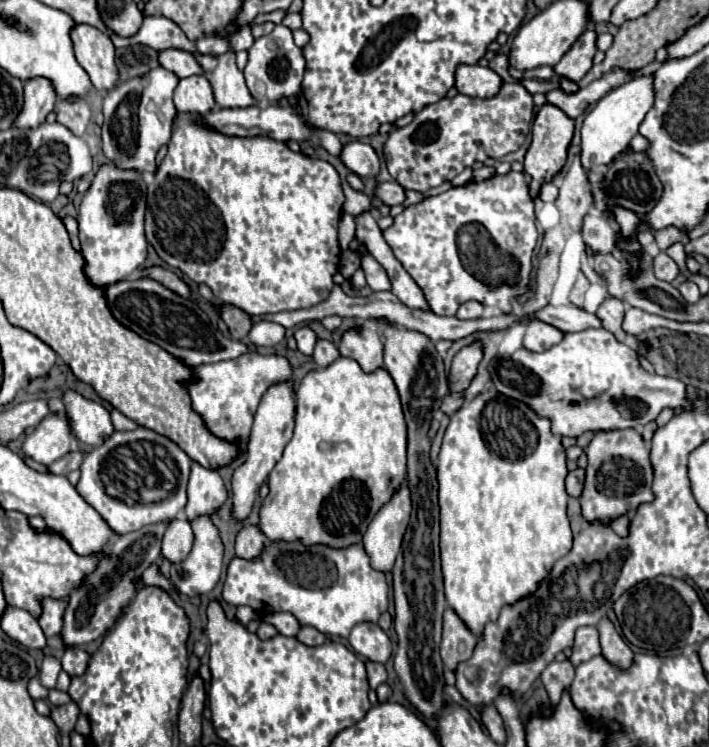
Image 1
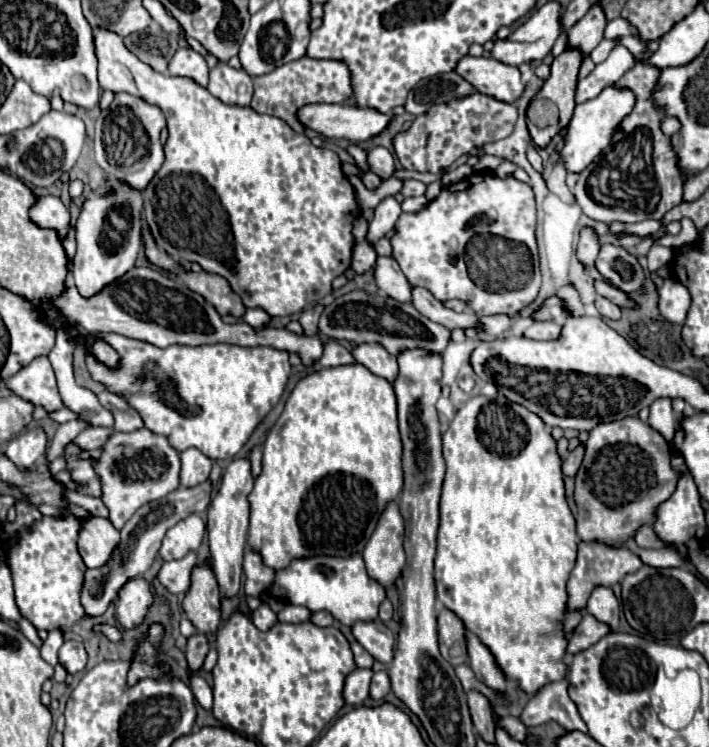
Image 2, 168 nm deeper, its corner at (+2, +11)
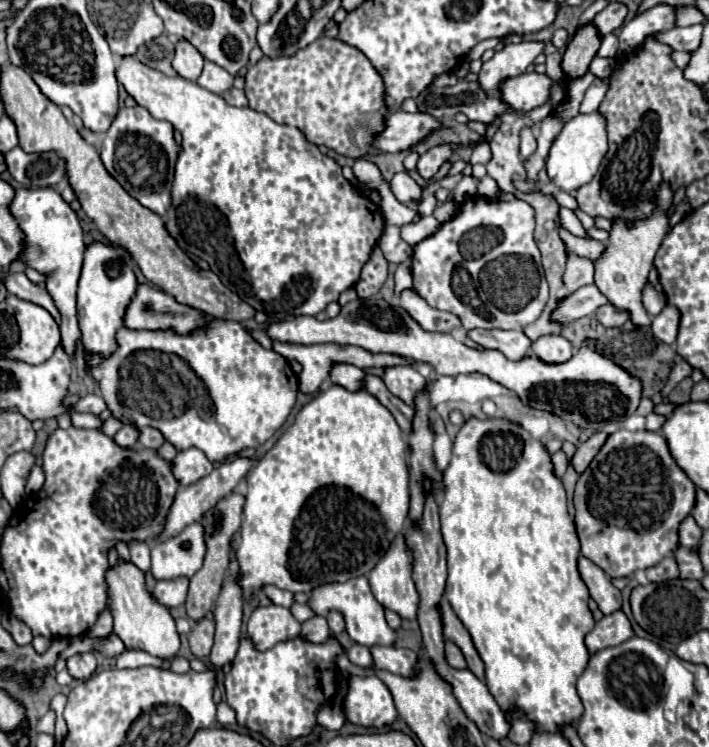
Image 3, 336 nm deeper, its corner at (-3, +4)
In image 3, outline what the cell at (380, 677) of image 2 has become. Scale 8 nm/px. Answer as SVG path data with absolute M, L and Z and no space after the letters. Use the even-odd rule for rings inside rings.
M350 677L350 691L344 713L352 723L364 727L384 727L396 719L396 707L388 687L380 677Z

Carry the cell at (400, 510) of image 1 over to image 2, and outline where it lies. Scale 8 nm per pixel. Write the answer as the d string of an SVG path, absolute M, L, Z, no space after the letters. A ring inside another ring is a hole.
M391 502L381 514L373 536L369 538L363 560L367 574L383 588L395 586L397 578L405 568L405 550L403 550L405 526L399 514L397 502Z

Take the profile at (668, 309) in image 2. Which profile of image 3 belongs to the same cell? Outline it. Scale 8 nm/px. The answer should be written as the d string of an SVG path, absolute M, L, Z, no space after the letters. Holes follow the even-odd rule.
M666 305L662 309L662 313L652 319L654 337L668 343L668 345L674 345L676 335L678 335L678 327L680 327L680 311L674 305Z

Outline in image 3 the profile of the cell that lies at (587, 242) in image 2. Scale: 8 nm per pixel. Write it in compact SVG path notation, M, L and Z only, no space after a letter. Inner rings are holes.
M570 255L568 265L566 265L566 273L564 273L566 291L572 293L588 283L594 283L594 263L588 257Z

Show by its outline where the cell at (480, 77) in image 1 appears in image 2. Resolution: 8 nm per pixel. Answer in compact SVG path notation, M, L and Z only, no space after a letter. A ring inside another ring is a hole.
M463 56L455 66L467 82L471 82L481 94L487 94L495 100L513 104L523 96L525 82L517 66L507 66L495 58L473 58Z

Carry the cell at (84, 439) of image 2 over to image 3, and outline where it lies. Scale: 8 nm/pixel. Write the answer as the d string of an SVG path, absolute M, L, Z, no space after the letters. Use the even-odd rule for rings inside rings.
M124 425L116 435L114 435L114 441L116 441L116 445L120 445L120 447L136 447L138 443L136 443L136 439L138 439L138 431L136 431L136 427L128 427L128 425Z

